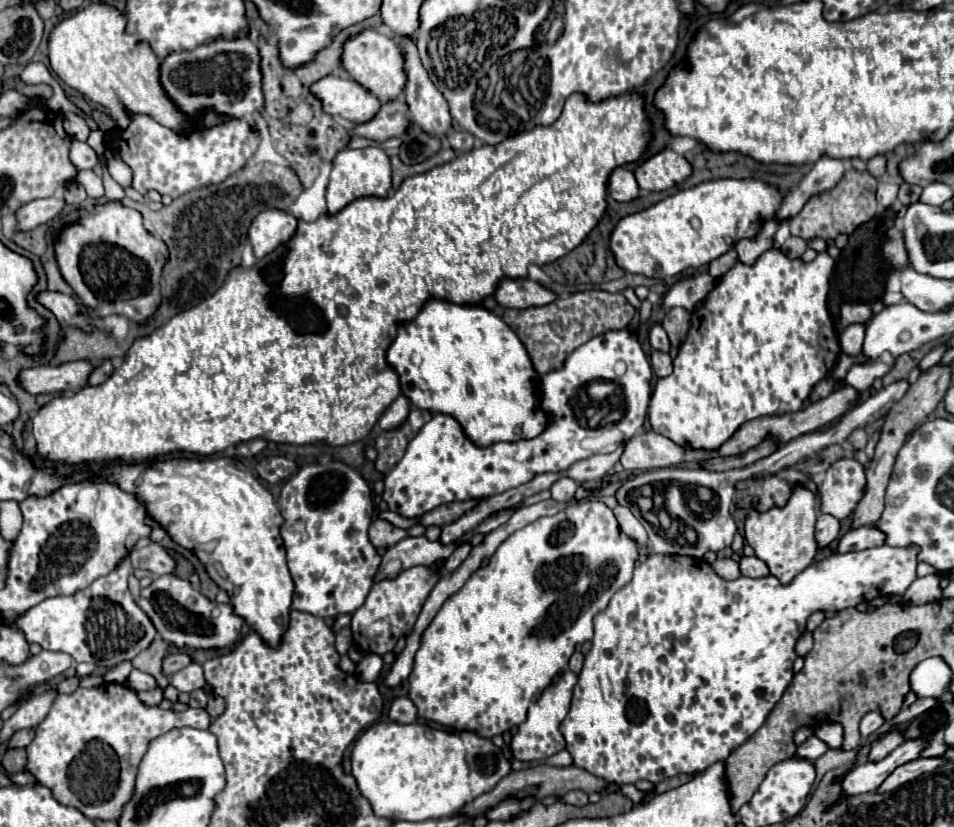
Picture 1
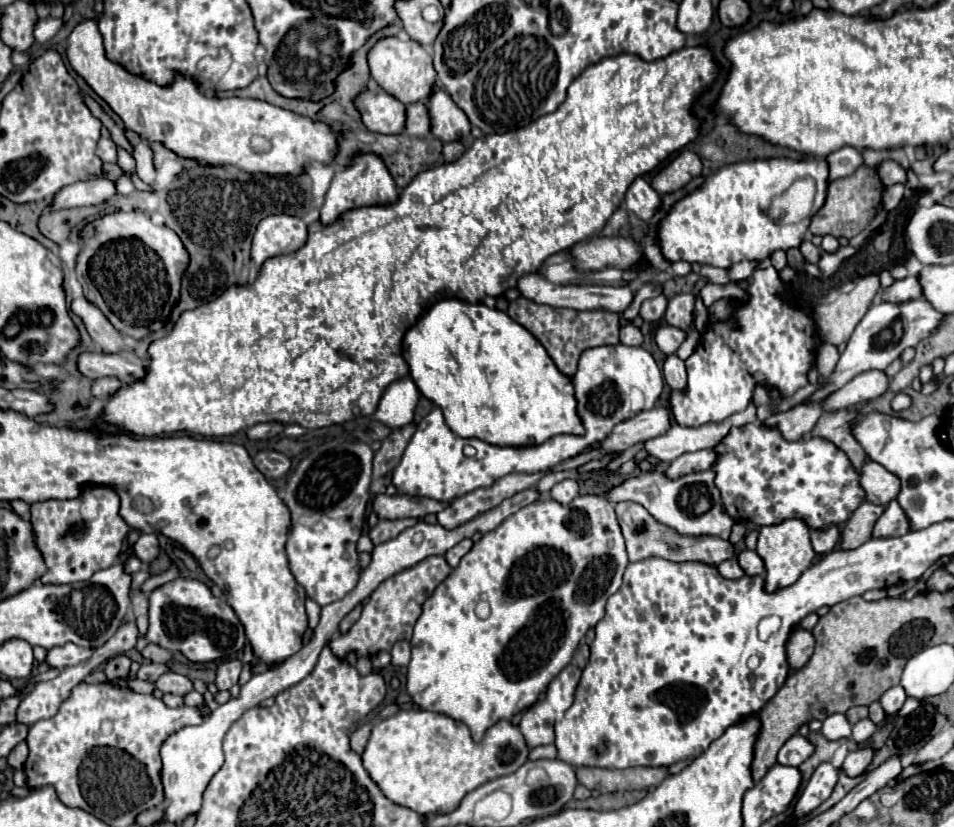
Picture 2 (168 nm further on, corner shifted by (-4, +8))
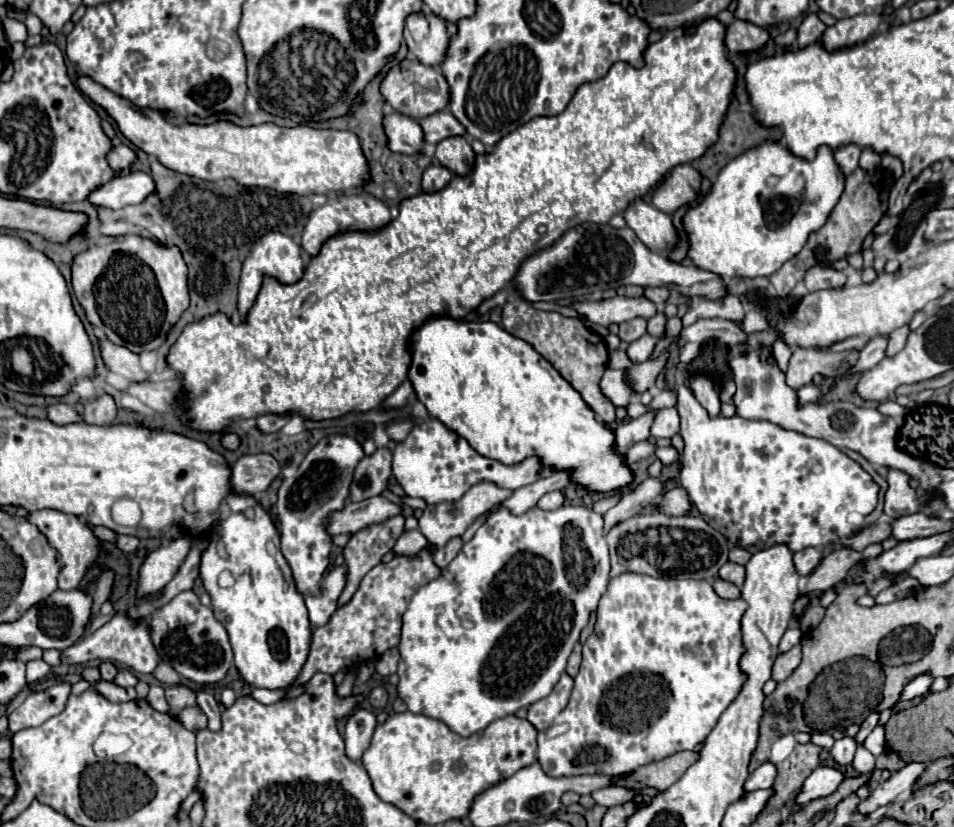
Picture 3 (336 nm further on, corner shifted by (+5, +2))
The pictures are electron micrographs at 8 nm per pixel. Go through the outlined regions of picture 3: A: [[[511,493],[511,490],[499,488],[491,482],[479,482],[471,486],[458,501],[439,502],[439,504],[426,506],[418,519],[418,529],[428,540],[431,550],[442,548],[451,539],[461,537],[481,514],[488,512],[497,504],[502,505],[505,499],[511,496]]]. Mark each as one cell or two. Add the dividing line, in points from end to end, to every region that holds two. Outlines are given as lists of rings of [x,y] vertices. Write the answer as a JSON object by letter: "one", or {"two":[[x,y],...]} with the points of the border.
{"A":"one"}

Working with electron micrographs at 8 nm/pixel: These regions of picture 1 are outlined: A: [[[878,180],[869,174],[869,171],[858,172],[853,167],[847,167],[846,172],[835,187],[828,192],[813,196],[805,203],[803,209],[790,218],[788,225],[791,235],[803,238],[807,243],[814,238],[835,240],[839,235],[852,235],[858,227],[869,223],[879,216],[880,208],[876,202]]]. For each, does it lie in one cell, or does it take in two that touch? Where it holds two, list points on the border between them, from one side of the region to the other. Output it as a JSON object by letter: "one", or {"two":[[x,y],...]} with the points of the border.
{"A":"one"}

